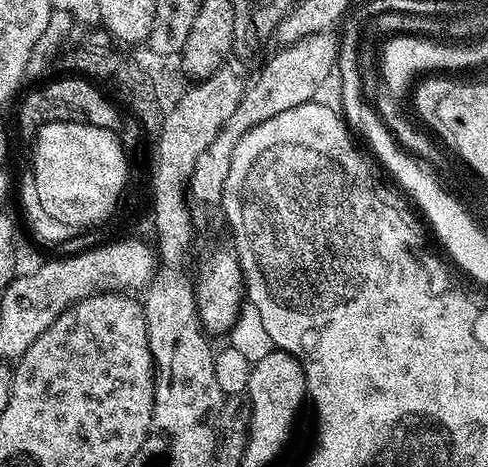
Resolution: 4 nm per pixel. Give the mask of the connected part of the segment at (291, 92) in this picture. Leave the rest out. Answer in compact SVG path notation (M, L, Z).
M310 34L304 40L283 45L262 66L258 75L253 75L245 92L240 96L240 104L228 116L224 128L200 152L200 160L196 160L196 168L190 177L188 194L198 202L221 203L224 192L224 180L228 180L228 168L232 164L232 152L241 138L252 128L264 124L272 116L280 116L280 112L288 112L288 108L300 108L300 104L313 102L319 97L318 89L335 73L338 64L338 43L336 38L326 42L326 38L313 38Z

